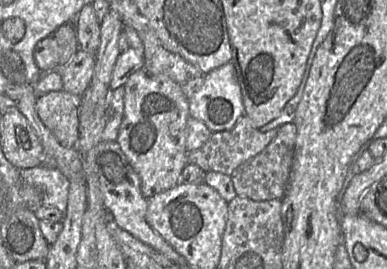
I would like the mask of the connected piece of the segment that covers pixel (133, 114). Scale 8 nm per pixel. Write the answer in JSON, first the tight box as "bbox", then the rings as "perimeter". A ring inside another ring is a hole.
{"bbox":[116,68,189,199],"perimeter":[[[144,68],[128,78],[124,90],[124,114],[116,141],[140,178],[143,196],[149,199],[177,185],[188,163],[189,99],[176,82]]]}

